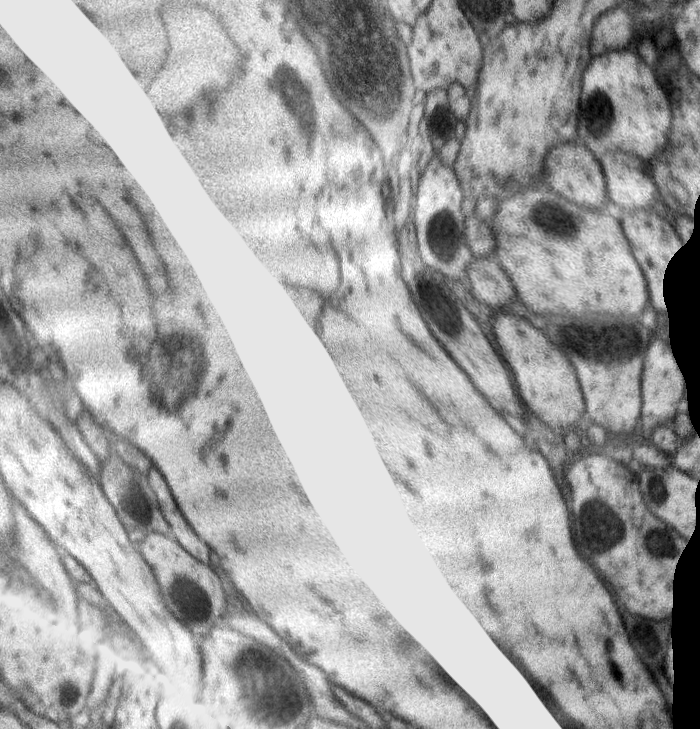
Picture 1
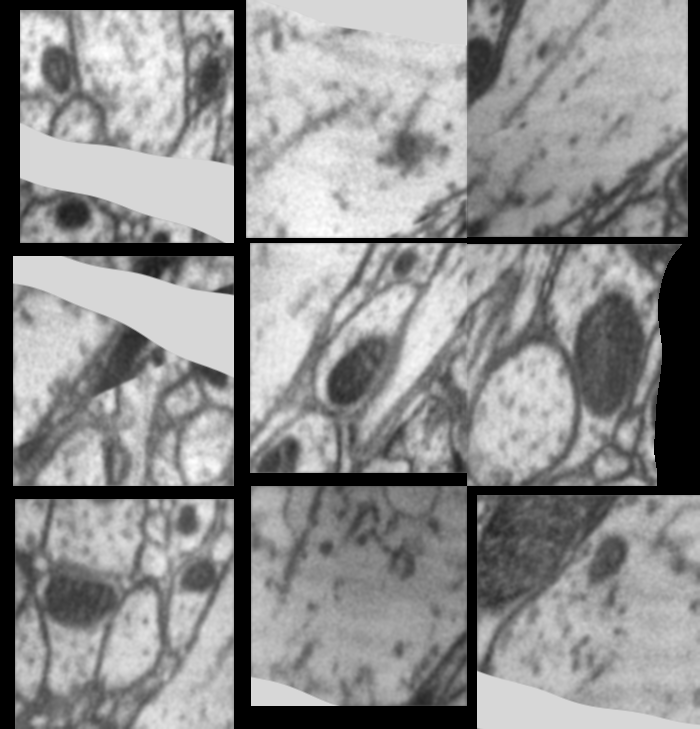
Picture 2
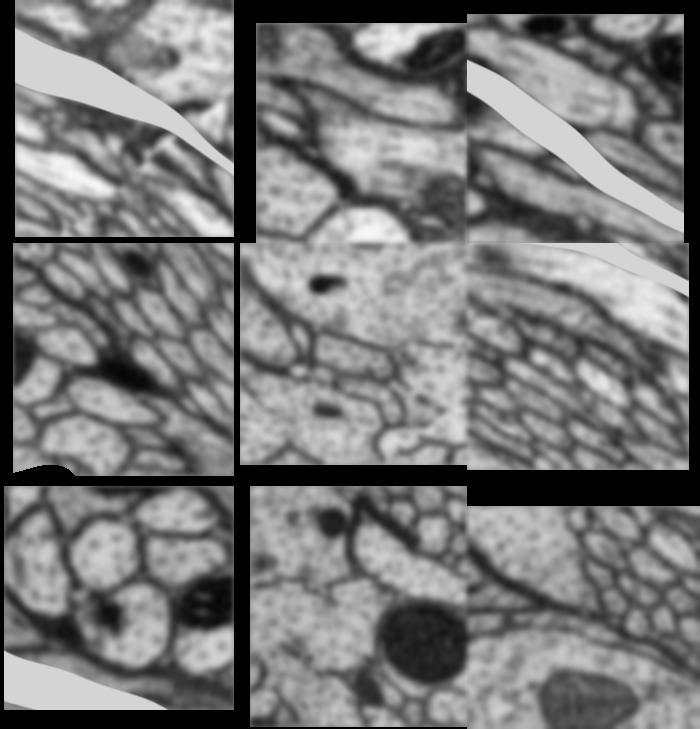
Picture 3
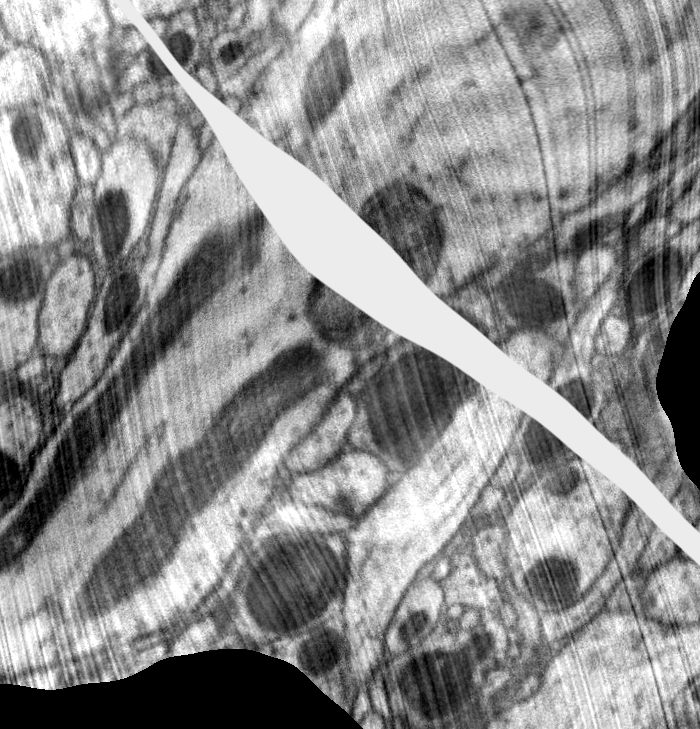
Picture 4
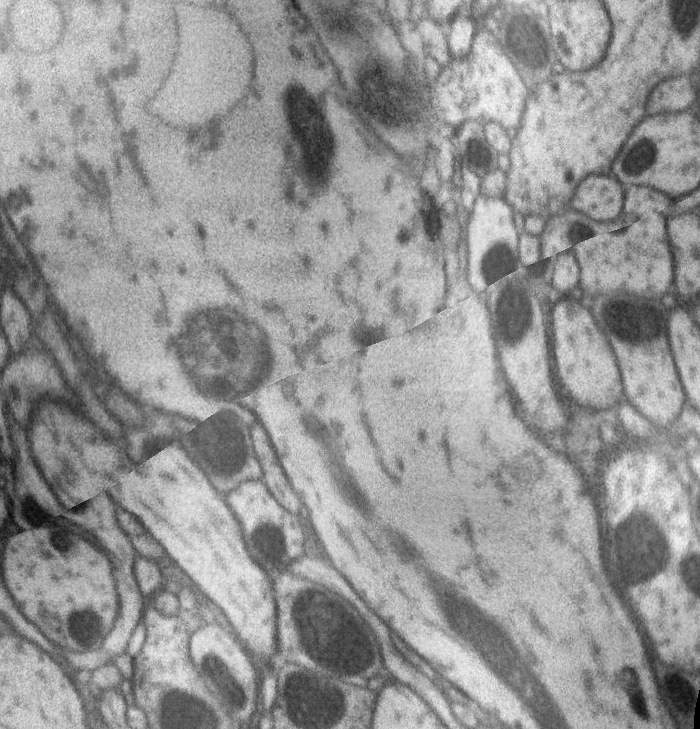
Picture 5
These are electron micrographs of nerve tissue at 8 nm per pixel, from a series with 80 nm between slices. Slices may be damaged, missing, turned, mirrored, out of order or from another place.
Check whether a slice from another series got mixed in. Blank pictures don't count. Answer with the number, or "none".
3

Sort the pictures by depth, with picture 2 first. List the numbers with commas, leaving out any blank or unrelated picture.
2, 1, 5, 4

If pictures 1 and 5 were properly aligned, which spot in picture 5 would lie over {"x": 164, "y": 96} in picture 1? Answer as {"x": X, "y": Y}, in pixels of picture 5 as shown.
{"x": 173, "y": 103}

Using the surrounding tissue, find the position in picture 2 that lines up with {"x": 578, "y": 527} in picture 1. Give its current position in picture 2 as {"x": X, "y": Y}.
{"x": 492, "y": 62}

